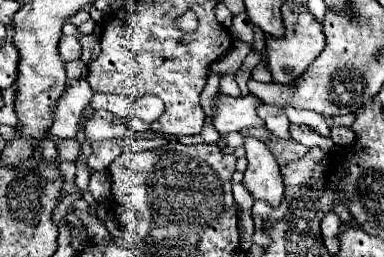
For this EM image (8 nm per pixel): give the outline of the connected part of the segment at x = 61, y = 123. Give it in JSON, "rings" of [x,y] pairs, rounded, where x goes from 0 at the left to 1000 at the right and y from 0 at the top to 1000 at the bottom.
{"rings":[[[206,307],[195,331],[180,331],[143,409],[143,471],[133,494],[133,533],[143,541],[195,541],[206,502],[211,432],[232,409],[242,346],[221,307]]]}

